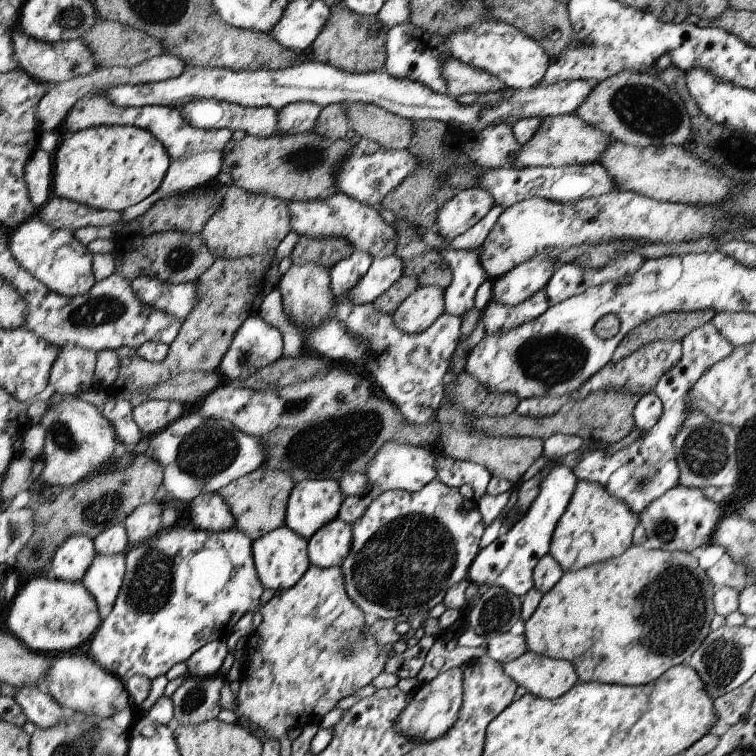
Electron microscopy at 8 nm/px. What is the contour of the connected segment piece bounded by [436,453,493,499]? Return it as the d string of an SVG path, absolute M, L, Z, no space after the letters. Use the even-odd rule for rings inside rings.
M437 453L436 476L449 487L460 488L462 484L470 484L474 490L474 498L482 498L487 493L487 486L492 480L490 471L481 464L470 461L459 461Z

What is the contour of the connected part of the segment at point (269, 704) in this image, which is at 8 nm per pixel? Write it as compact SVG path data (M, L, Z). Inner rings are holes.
M311 564L310 568L306 570L306 574L304 574L292 588L277 592L259 611L263 616L262 623L248 637L246 648L242 650L245 657L240 668L240 689L238 690L238 695L235 696L233 692L230 692L230 706L226 706L226 708L230 708L236 715L236 722L238 724L240 724L242 720L246 720L246 722L248 722L248 731L256 736L260 742L264 742L264 740L268 740L268 738L276 738L276 740L286 738L292 728L304 728L306 725L311 724L321 725L324 716L334 711L340 700L355 694L355 692L368 686L368 684L372 684L372 680L385 671L386 660L390 658L389 654L391 651L389 648L380 646L370 634L362 632L364 626L370 626L369 622L371 619L350 600L350 596L348 596L348 592L346 592L344 574L342 574L340 566L318 568L318 566Z

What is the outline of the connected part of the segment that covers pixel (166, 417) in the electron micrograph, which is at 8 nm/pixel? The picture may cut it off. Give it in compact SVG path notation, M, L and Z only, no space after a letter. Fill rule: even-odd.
M148 400L133 408L133 419L144 436L151 436L182 418L184 411L184 404L178 401Z

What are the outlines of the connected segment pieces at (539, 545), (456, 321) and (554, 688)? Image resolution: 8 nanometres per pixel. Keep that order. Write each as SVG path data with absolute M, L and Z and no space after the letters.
M549 461L545 468L548 468L548 474L540 480L538 496L524 513L522 520L518 520L510 530L501 532L491 544L481 549L472 562L467 574L471 582L488 589L497 586L517 597L523 597L534 588L534 568L550 552L556 525L566 512L578 484L574 471L566 466L552 464L552 461Z
M353 249L350 256L342 258L330 272L331 289L335 298L334 315L344 324L352 338L362 340L364 346L374 354L372 360L366 360L367 370L376 379L377 385L387 398L396 404L410 424L424 424L437 416L444 398L444 374L449 372L450 360L456 345L462 336L462 318L448 313L442 314L429 329L420 334L402 332L394 326L393 314L380 312L374 302L354 304L346 294L362 280L373 261L368 252Z
M528 650L516 660L504 663L503 670L516 685L524 686L528 693L542 699L560 698L579 682L576 669L571 662L564 659L550 658Z

